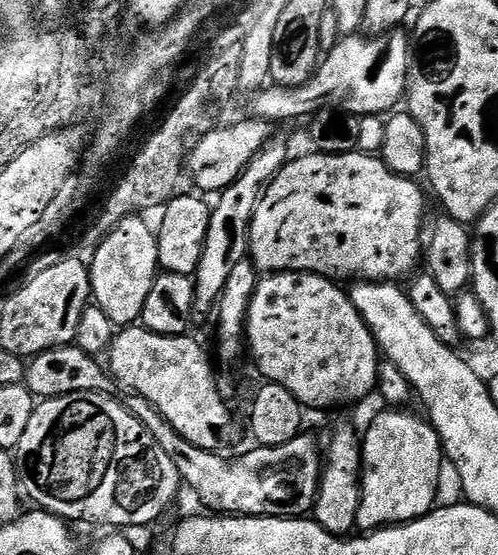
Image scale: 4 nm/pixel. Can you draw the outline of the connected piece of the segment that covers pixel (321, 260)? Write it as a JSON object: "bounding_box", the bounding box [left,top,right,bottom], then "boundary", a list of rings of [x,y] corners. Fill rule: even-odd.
{"bounding_box":[248,152,427,283],"boundary":[[[309,152],[303,158],[291,157],[283,166],[281,172],[266,185],[266,191],[262,193],[262,198],[258,201],[256,212],[252,216],[250,225],[250,248],[248,251],[249,261],[254,263],[255,270],[263,275],[268,274],[318,274],[322,278],[331,280],[343,280],[342,278],[354,278],[355,283],[360,282],[393,282],[397,283],[398,278],[405,274],[413,275],[419,269],[420,263],[424,258],[424,226],[422,230],[422,221],[426,218],[426,194],[427,191],[417,185],[419,184],[413,178],[401,178],[396,172],[387,168],[386,163],[381,157],[373,154],[364,154],[361,152],[343,152],[340,154],[320,154]]]}

